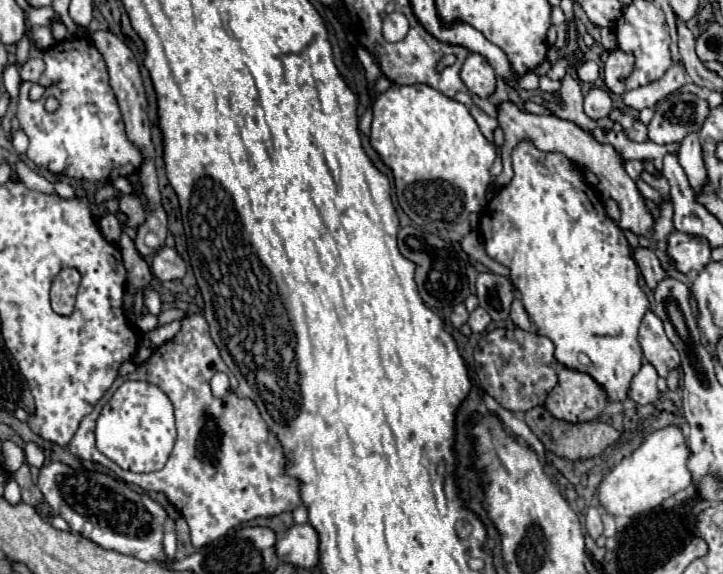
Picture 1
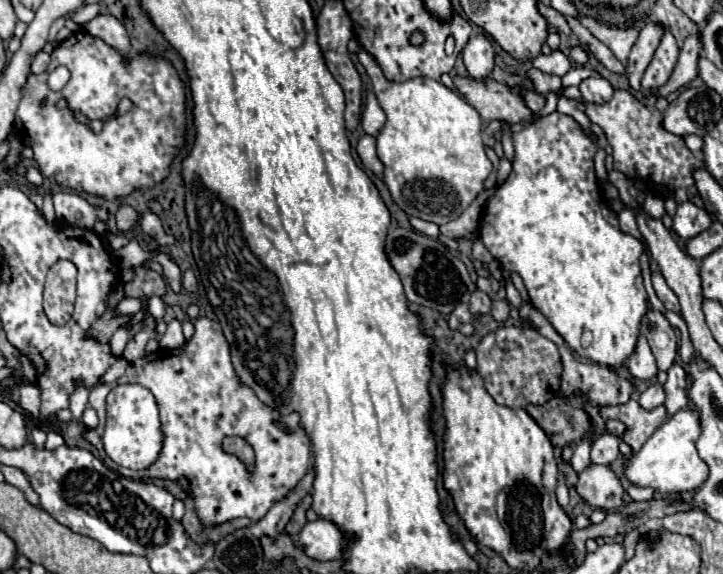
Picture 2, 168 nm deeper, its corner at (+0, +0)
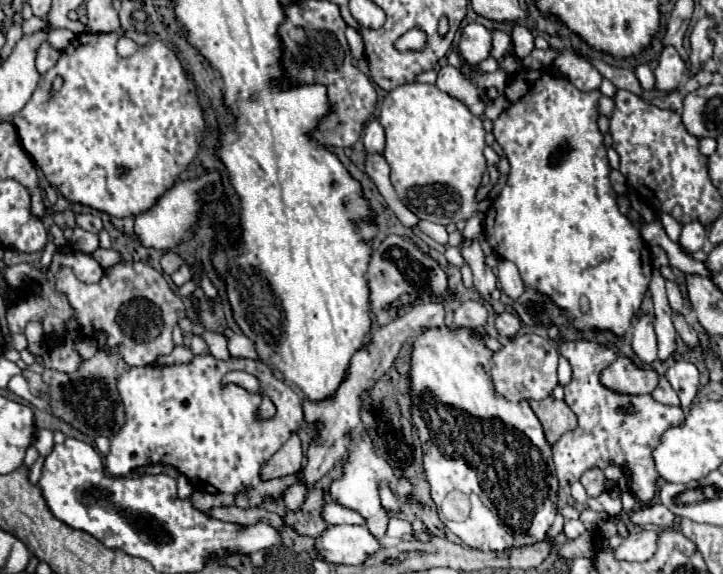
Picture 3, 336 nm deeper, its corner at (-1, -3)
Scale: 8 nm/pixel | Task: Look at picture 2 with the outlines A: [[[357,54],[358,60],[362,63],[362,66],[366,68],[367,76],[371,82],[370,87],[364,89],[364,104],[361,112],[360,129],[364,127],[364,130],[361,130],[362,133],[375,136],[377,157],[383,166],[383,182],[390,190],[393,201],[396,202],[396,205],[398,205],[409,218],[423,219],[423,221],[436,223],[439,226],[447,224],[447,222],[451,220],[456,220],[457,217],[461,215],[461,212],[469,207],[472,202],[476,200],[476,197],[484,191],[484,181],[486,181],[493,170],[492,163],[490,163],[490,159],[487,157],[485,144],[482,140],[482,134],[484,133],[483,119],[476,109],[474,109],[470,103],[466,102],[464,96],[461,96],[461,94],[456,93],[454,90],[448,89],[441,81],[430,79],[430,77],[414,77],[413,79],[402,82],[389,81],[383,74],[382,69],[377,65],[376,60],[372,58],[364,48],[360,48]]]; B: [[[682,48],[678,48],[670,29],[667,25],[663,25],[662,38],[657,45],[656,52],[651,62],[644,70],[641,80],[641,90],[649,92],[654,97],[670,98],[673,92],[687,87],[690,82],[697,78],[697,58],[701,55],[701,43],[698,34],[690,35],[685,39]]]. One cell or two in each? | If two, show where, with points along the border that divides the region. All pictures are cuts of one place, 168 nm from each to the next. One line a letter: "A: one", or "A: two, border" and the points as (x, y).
A: two, border (370, 86), (377, 99), (377, 103), (385, 115), (385, 120), (376, 136)
B: two, border (679, 49), (669, 77), (660, 86), (655, 86), (649, 92)

